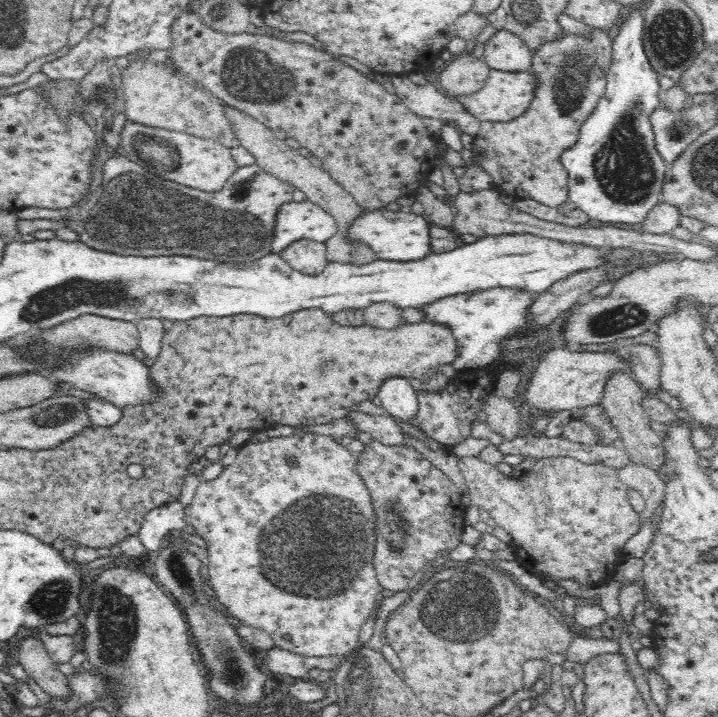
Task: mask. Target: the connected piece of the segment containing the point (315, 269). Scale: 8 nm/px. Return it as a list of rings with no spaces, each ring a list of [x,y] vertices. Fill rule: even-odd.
[[[304,239],[292,242],[278,253],[294,270],[306,275],[320,274],[327,262],[325,243]]]

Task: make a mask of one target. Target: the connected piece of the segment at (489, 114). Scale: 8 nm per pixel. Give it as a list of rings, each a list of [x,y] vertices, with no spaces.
[[[491,69],[488,80],[480,91],[470,94],[470,96],[457,96],[456,100],[461,102],[465,109],[479,118],[482,123],[510,122],[512,119],[518,118],[534,100],[538,82],[540,82],[539,76],[532,74],[531,71],[509,73]]]

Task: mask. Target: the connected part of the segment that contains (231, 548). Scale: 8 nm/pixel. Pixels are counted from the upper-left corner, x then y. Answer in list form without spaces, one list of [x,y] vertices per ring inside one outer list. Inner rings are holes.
[[[299,432],[294,436],[269,438],[265,442],[255,444],[248,442],[237,449],[238,455],[234,463],[224,468],[222,474],[216,479],[207,481],[201,479],[194,501],[190,504],[190,508],[185,508],[185,521],[187,524],[192,524],[198,530],[200,538],[206,540],[208,544],[208,560],[212,566],[208,566],[205,573],[208,585],[215,593],[216,602],[226,614],[242,620],[245,625],[268,632],[276,647],[309,657],[344,655],[356,648],[359,644],[360,628],[370,618],[374,602],[376,602],[376,594],[381,590],[381,585],[377,580],[378,573],[373,563],[377,547],[375,533],[377,516],[374,503],[372,503],[372,495],[368,491],[368,486],[364,484],[363,478],[358,475],[357,456],[350,449],[338,443],[336,439],[338,438],[324,436],[324,434]],[[296,510],[302,510],[300,512],[303,518],[284,518],[284,514],[296,514]]]

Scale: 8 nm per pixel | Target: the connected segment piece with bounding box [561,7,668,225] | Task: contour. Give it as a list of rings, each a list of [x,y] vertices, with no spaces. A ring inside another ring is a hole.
[[[640,7],[638,10],[631,8],[631,11],[630,16],[612,36],[613,58],[607,74],[605,94],[580,127],[578,142],[561,154],[561,161],[568,171],[569,200],[590,219],[637,225],[644,222],[654,205],[662,202],[663,182],[668,164],[657,151],[650,122],[650,114],[662,105],[664,94],[658,82],[659,74],[652,68],[643,47],[644,20],[640,17]]]

